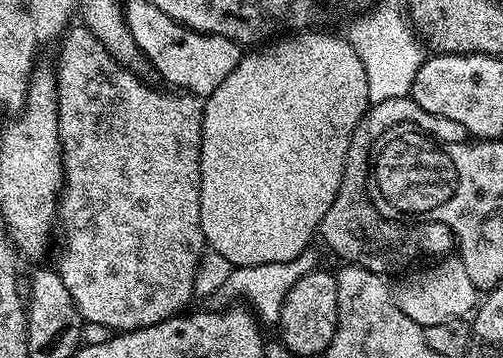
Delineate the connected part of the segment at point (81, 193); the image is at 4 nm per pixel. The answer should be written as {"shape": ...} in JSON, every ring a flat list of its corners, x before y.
{"shape":[[80,23,74,24,60,38,60,45,61,54,57,57,55,72,61,166,65,172,65,183,61,187,57,203,56,224,59,226,59,237,61,233,61,254,55,262,56,271,63,279,63,287,71,291,71,299,75,299,75,307,81,313,82,322,101,323,112,331,128,331,166,321,168,317,178,316,186,308,184,305,189,300,194,300,193,280,196,277,198,262,207,249,201,230,202,102,191,93,170,91,165,87,152,89,151,86,144,85,134,70,119,64,107,51,107,47,103,47,103,43,99,43,99,39]]}

